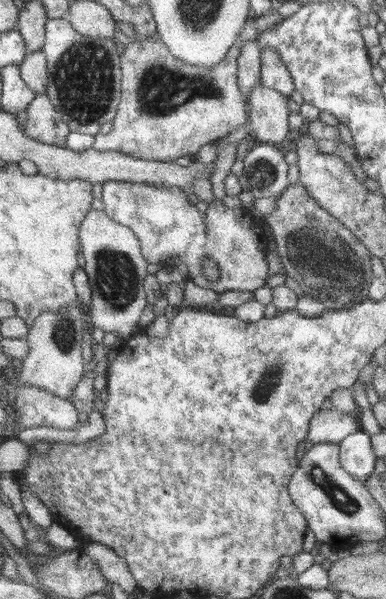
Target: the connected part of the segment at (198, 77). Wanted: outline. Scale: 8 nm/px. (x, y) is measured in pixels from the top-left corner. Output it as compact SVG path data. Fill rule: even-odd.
M249 18L224 60L210 68L200 68L178 60L161 40L131 40L131 43L123 48L124 53L120 57L122 98L112 120L112 130L107 134L96 134L92 147L100 152L116 151L142 160L174 163L180 156L197 154L204 145L216 144L219 138L236 127L248 126L248 104L242 98L238 86L237 58L241 46L245 42L255 40L257 33L256 20Z

